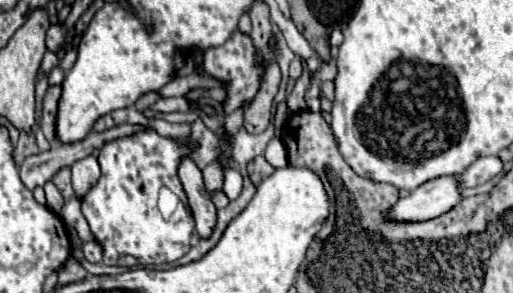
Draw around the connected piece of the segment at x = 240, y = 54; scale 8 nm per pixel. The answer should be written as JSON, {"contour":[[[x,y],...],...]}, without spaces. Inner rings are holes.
{"contour":[[[234,32],[228,38],[228,42],[222,44],[220,48],[206,50],[204,52],[204,72],[212,78],[228,82],[228,98],[224,102],[226,114],[236,110],[238,106],[246,106],[254,98],[254,94],[258,92],[258,82],[260,82],[260,76],[262,76],[262,68],[254,62],[252,38],[242,34],[242,32]]]}

